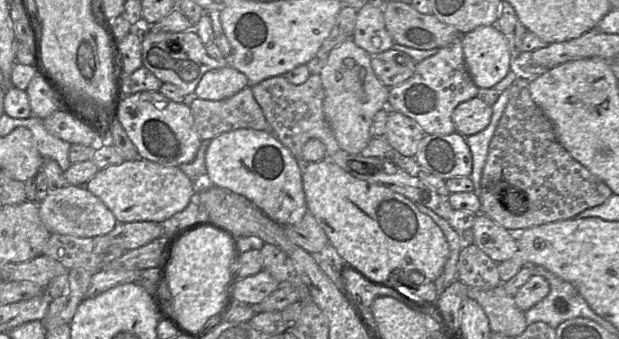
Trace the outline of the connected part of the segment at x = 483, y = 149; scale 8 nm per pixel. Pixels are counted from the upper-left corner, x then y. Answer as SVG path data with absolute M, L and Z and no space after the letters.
M493 113L491 122L484 130L466 137L466 143L471 150L473 158L473 169L469 178L474 184L473 192L477 194L479 193L482 171L488 157L489 144L499 123L496 120L497 118L495 118Z

